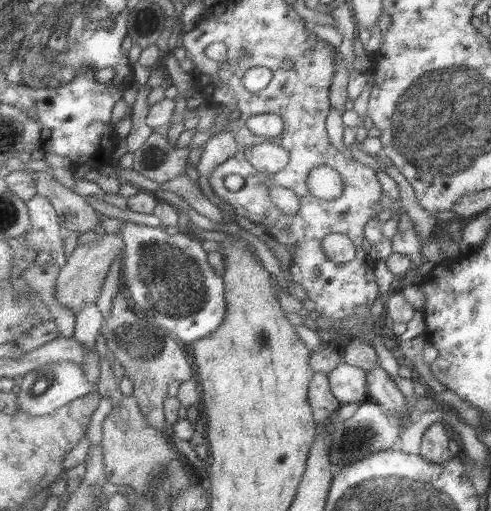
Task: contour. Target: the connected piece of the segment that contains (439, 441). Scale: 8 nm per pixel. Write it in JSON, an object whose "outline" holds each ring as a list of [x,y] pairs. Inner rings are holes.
{"outline":[[[441,421],[432,422],[428,428],[424,431],[424,434],[421,436],[421,443],[419,447],[419,456],[426,460],[428,463],[444,465],[447,463],[450,458],[450,450],[448,450],[448,436],[446,432],[449,428],[445,423]]]}

